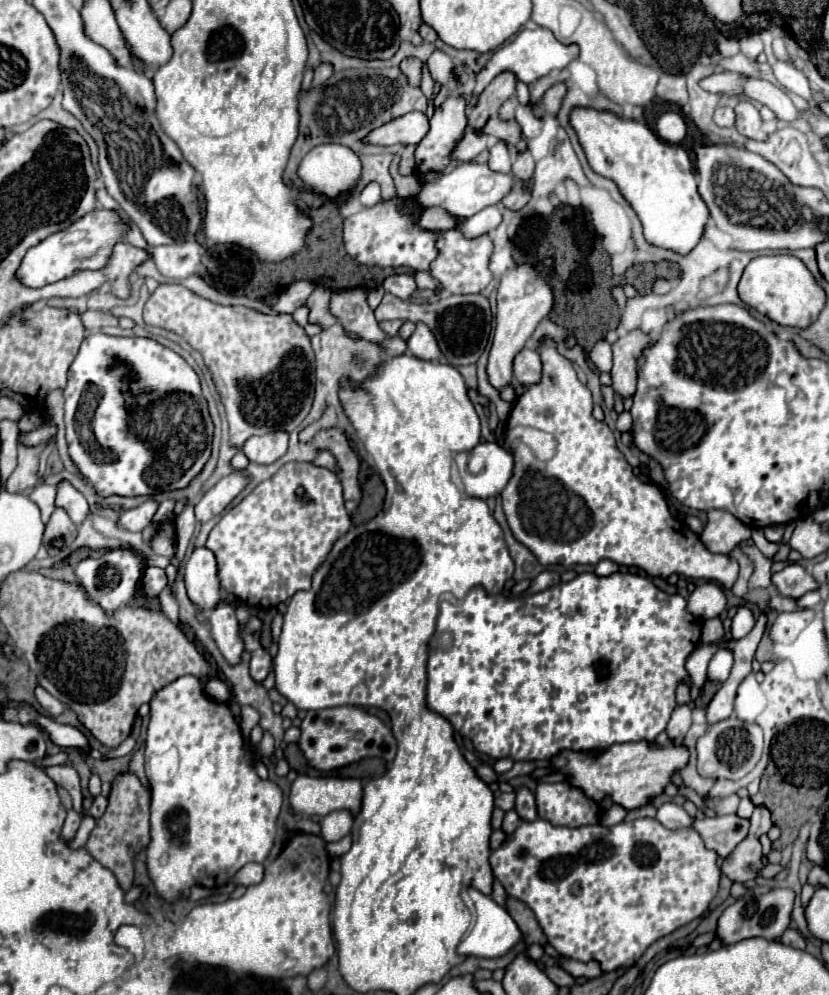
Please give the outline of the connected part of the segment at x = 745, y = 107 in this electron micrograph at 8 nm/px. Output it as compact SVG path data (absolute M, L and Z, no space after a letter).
M740 100L740 104L734 110L736 110L736 130L742 136L746 136L748 140L758 140L758 142L768 140L768 132L764 132L762 118L758 110L752 106L752 102Z

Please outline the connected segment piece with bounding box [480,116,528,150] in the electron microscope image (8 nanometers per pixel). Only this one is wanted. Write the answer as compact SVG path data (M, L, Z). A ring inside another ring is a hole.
M492 116L492 118L488 118L488 122L480 130L480 134L496 136L504 144L508 144L512 150L526 150L528 148L528 140L522 136L520 124L514 120L500 120L498 116Z

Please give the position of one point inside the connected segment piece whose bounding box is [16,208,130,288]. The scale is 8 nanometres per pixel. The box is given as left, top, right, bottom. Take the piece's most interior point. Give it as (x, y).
(86, 245)

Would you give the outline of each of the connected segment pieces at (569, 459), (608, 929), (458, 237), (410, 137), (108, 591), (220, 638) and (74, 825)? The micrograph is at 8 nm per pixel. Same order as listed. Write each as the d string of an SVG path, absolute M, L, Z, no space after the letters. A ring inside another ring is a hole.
M548 336L540 340L538 352L542 358L542 378L516 400L508 416L508 428L528 426L550 432L554 434L558 446L554 458L550 460L538 460L536 454L524 444L518 444L518 448L512 450L514 474L508 480L508 486L502 490L502 508L514 538L532 550L532 554L536 554L538 562L544 566L598 564L600 560L608 558L622 566L642 568L648 576L668 578L670 574L682 574L688 578L712 580L724 588L732 588L738 578L738 562L728 554L710 552L698 534L690 532L684 522L682 530L678 520L674 528L674 516L670 514L660 488L636 478L632 466L616 448L612 430L592 416L592 394L578 380L572 362L558 352L558 344Z
M636 818L636 820L630 820L630 822L620 822L612 828L604 828L600 824L594 824L594 826L580 826L580 828L566 828L566 826L552 826L548 820L534 820L534 822L520 822L520 826L516 828L516 832L510 836L510 840L506 840L498 850L494 850L490 854L490 866L492 866L492 872L494 876L502 882L504 890L522 900L524 904L528 904L532 908L532 912L536 914L548 942L566 958L574 958L574 960L582 960L582 962L588 962L588 960L598 960L602 970L610 972L610 970L616 970L616 968L628 968L630 964L634 964L642 952L658 938L674 932L676 928L700 918L712 898L716 896L718 892L718 882L720 882L720 868L716 864L718 860L718 854L714 850L708 850L700 838L700 834L696 834L696 830L692 828L682 828L682 830L668 830L664 828L656 818Z
M450 228L436 238L438 256L430 266L432 278L436 278L444 290L450 294L476 294L488 286L492 272L488 270L488 260L492 254L492 240L488 234L480 238L466 238L458 228Z
M408 112L376 130L368 132L364 144L376 146L392 146L392 144L418 144L428 132L428 118L424 112Z
M112 550L112 556L100 556L100 558L88 558L82 560L76 566L76 576L80 578L84 590L88 592L88 596L98 602L108 614L112 614L116 608L130 604L132 598L136 596L138 590L138 582L142 576L142 568L144 562L138 554L134 554L132 550Z
M220 602L206 616L208 616L210 630L212 630L212 638L214 638L216 646L220 648L222 656L232 666L240 664L240 656L244 652L244 640L240 636L240 626L234 616L234 608Z
M76 810L68 811L64 828L62 828L62 838L64 838L64 840L72 840L72 838L76 836L76 830L78 830L78 826L80 826L80 820L82 820L82 816L80 816Z

